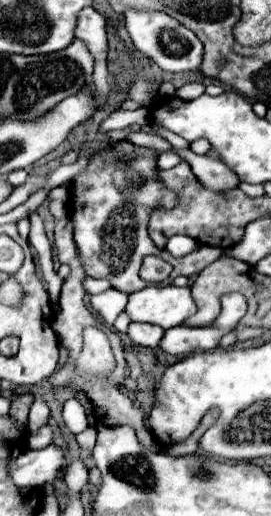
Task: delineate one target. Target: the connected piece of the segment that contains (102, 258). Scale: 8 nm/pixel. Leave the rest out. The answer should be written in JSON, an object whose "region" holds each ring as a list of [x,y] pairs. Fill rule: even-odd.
{"region":[[[118,141],[114,145],[110,145],[108,149],[100,149],[94,151],[94,155],[90,157],[90,163],[70,179],[70,219],[74,223],[72,227],[72,235],[76,241],[76,249],[78,249],[78,257],[80,263],[86,271],[88,277],[92,279],[110,279],[112,287],[124,293],[132,293],[138,291],[142,287],[146,287],[148,283],[140,279],[138,271],[140,271],[140,263],[146,255],[158,255],[166,261],[170,261],[174,265],[174,271],[170,273],[170,277],[166,279],[168,283],[172,283],[178,275],[198,275],[202,269],[206,269],[212,261],[216,261],[224,251],[222,249],[212,249],[208,245],[200,245],[196,251],[184,255],[184,257],[172,257],[166,249],[156,249],[154,241],[148,237],[148,219],[152,209],[156,207],[166,207],[172,209],[178,203],[176,193],[172,193],[170,189],[166,189],[160,181],[160,169],[156,165],[158,159],[158,151],[150,149],[150,147],[136,147],[130,141]]]}

